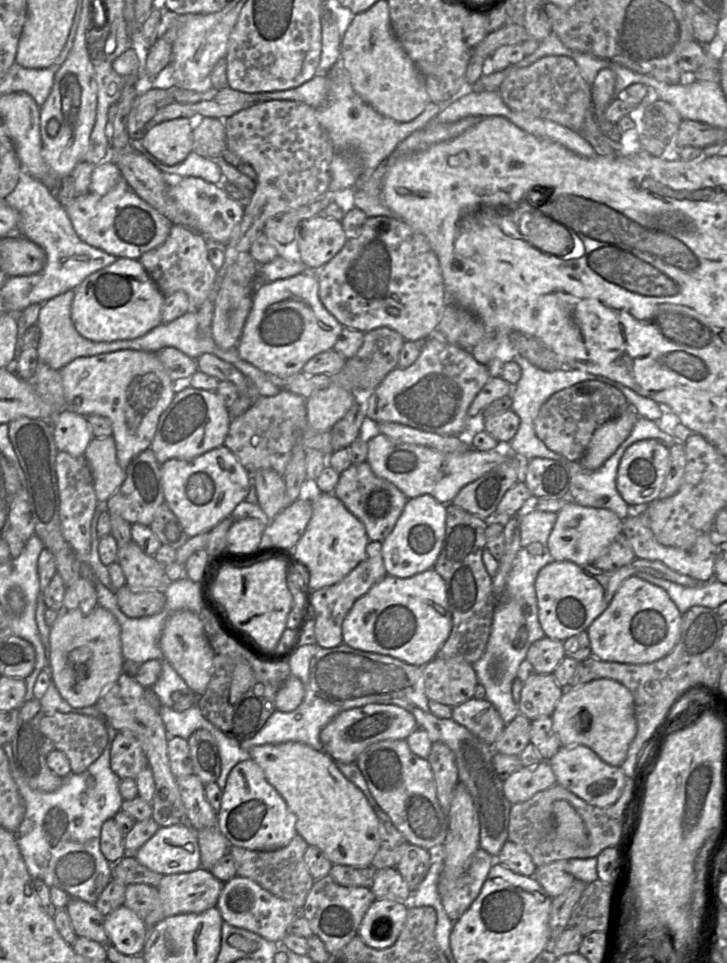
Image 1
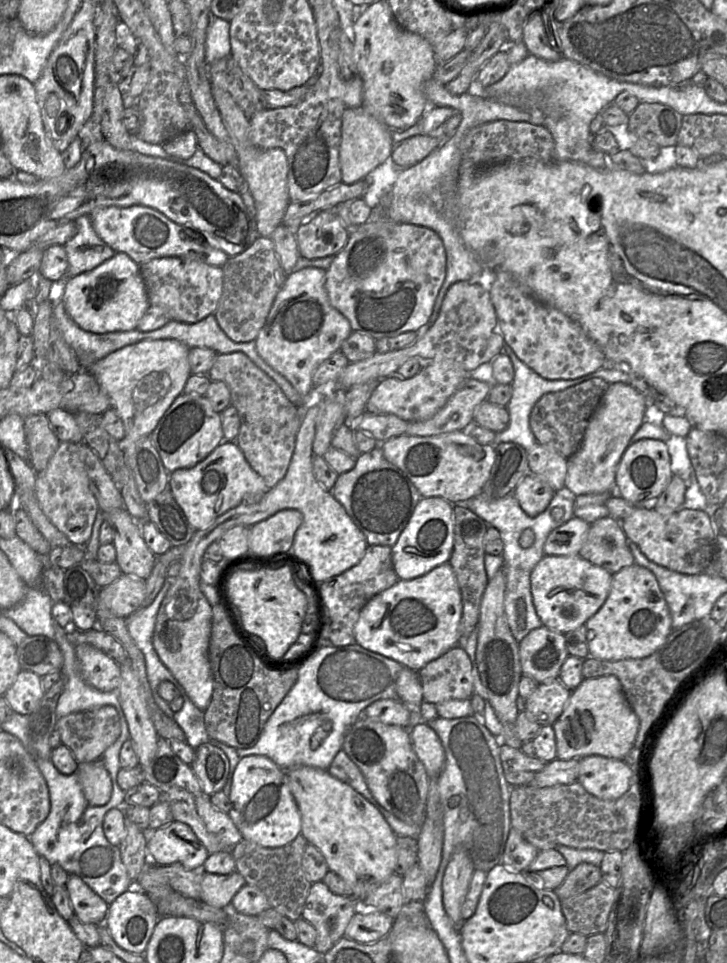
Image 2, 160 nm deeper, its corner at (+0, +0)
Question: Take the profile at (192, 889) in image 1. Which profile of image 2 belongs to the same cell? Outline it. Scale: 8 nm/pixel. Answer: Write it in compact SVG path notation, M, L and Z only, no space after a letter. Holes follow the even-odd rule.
M236 870L227 875L202 872L200 901L225 909L245 884L246 880Z

